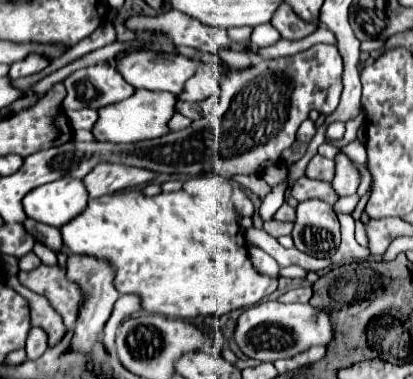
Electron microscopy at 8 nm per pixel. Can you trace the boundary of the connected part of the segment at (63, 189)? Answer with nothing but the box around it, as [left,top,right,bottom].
[22,177,88,227]

